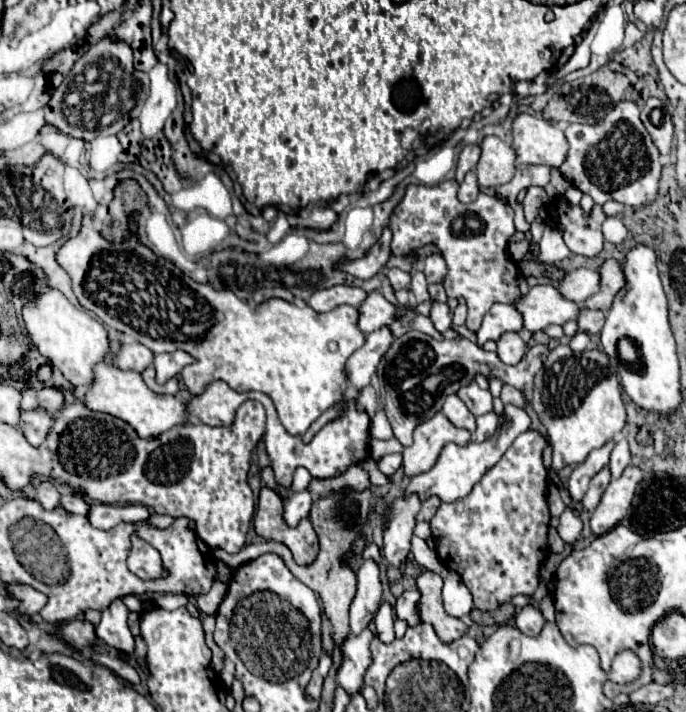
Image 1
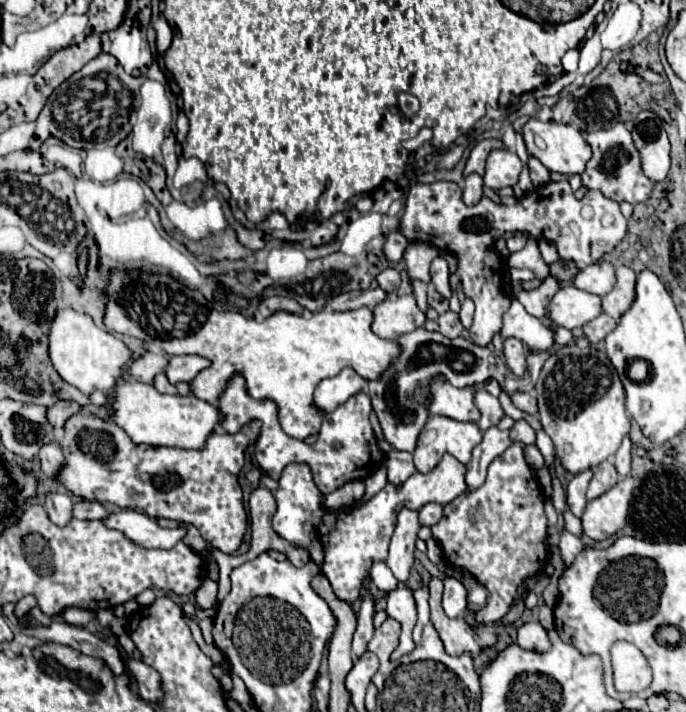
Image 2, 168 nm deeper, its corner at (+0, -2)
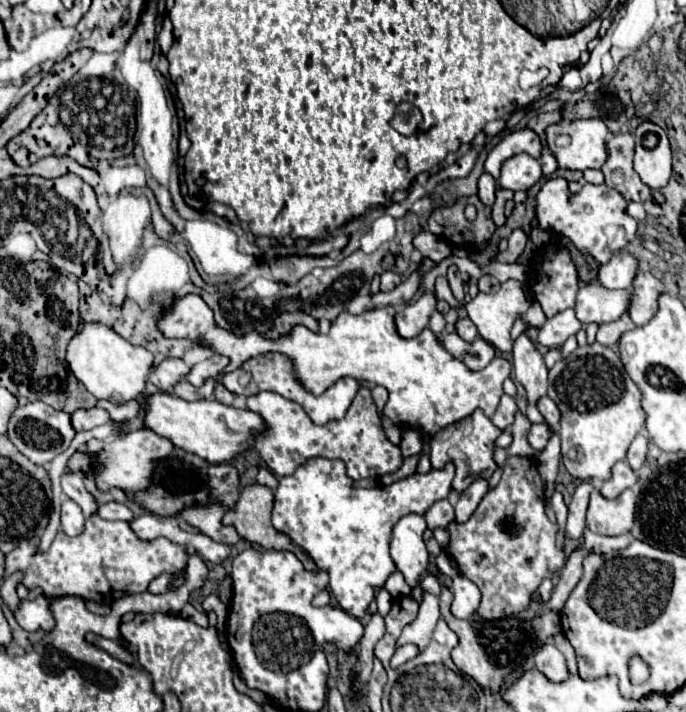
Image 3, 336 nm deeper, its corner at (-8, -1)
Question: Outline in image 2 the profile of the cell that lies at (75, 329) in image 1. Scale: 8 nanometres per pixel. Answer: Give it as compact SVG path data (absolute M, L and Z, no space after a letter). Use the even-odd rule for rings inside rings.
M64 308L58 312L56 320L50 328L50 358L56 372L68 384L76 386L82 394L90 396L96 388L108 394L114 390L126 364L130 362L130 348L110 332L100 330L88 314L80 314L72 308Z

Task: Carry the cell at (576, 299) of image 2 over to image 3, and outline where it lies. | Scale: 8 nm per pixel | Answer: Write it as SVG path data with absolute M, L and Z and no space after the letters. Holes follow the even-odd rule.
M594 281L580 287L574 311L580 323L602 325L616 321L622 313L626 313L628 303L630 303L630 289L612 291Z

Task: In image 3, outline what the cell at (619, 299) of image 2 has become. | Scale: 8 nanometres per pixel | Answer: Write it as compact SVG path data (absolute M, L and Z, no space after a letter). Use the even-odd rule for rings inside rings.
M636 273L632 281L632 295L628 305L628 315L636 325L644 325L658 309L658 293L662 293L662 283L650 273Z

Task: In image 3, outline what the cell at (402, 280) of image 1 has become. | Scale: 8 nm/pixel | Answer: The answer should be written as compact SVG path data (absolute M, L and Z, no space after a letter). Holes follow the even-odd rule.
M384 271L384 273L380 275L380 289L382 289L382 291L394 289L398 283L402 283L402 277L400 277L398 273L394 273L394 271Z

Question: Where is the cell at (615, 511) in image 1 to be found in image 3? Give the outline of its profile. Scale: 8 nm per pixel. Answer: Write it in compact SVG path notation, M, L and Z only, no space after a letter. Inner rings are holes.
M632 489L622 491L616 499L604 499L598 491L590 495L590 507L586 525L600 535L622 535L632 529L636 513L636 493Z

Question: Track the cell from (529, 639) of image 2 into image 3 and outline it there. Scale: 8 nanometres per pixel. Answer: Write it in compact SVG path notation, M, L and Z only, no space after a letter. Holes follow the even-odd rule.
M552 641L544 643L542 647L536 649L534 653L534 663L536 667L550 677L552 681L564 681L568 677L568 667L566 667L566 659L564 655L556 649L556 645Z

